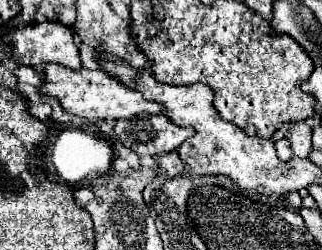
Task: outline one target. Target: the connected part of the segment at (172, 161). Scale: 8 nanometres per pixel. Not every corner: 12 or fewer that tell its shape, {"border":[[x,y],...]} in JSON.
{"border":[[176,151],[156,155],[158,169],[168,177],[184,173],[184,163]]}

